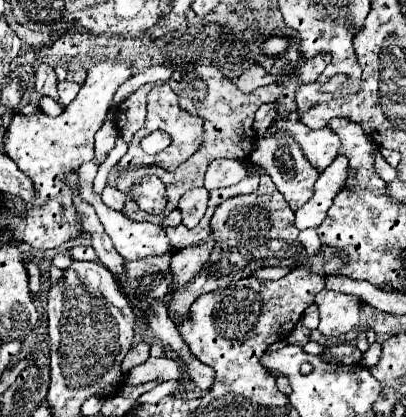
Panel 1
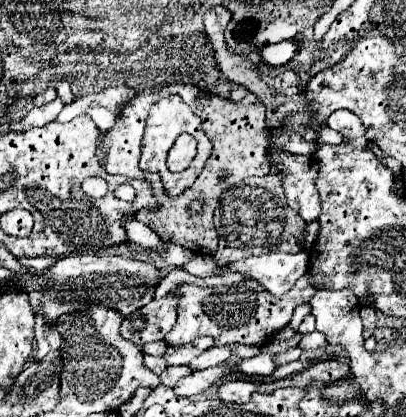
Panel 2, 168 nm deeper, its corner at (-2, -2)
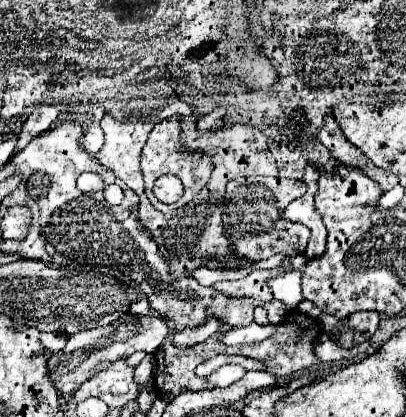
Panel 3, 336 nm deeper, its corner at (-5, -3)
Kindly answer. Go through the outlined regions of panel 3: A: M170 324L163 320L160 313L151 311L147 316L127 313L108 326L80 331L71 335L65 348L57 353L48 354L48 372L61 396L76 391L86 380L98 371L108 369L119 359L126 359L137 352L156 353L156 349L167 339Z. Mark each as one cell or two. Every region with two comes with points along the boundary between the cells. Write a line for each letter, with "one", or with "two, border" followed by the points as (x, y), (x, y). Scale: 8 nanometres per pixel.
A: one

